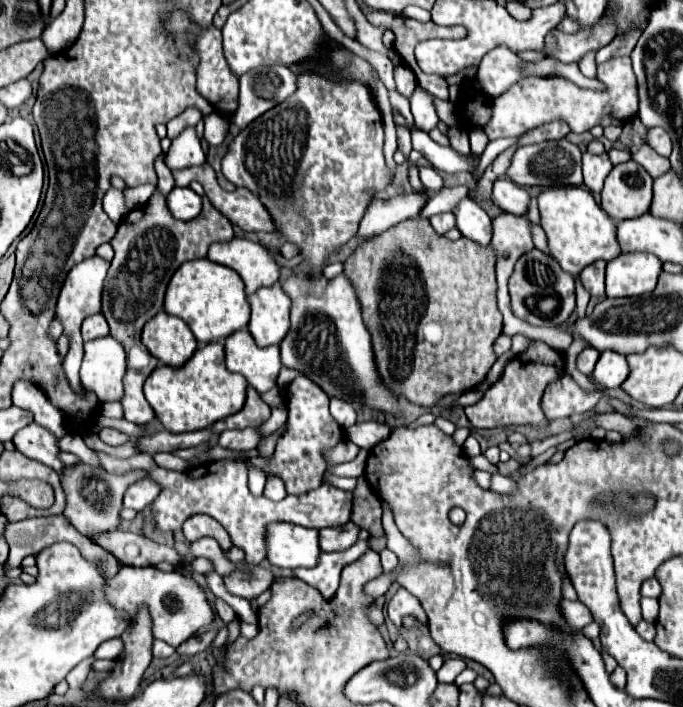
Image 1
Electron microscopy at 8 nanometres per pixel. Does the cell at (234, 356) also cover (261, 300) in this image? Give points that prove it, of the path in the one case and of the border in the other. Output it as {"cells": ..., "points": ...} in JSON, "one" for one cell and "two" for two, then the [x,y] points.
{"cells":"two","points":[[247,327],[249,329],[249,332],[251,333],[251,336],[253,336],[253,338],[255,339],[257,346],[264,348],[272,345],[280,345]]}

